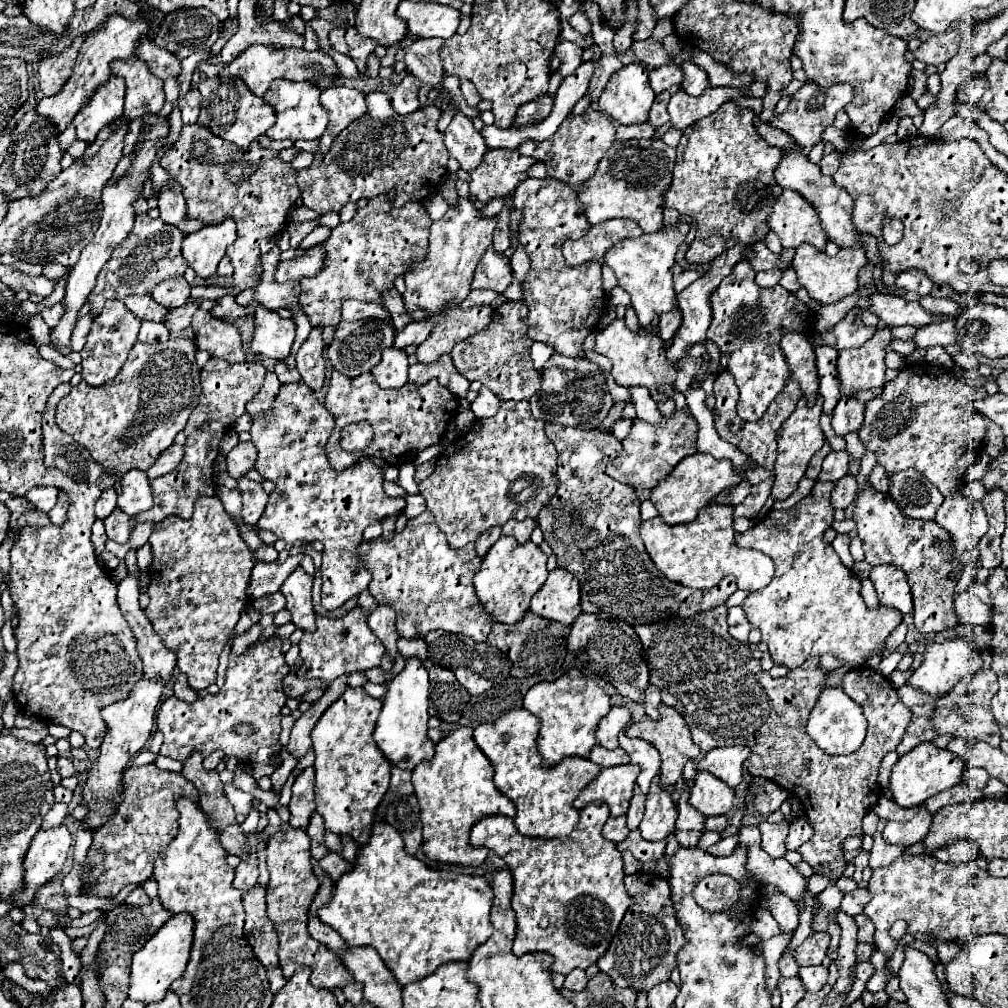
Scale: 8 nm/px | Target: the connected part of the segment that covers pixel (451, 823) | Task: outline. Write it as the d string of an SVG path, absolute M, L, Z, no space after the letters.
M459 727L435 745L435 755L413 769L413 787L421 807L423 849L431 861L481 865L487 857L486 848L469 843L469 829L485 815L515 817L515 805L503 797L493 785L493 767L473 741L471 727Z

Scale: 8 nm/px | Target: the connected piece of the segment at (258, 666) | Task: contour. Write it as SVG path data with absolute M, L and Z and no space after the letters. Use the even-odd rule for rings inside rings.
M269 637L265 645L257 645L253 651L243 653L229 663L227 681L217 695L205 695L193 703L185 703L177 697L167 697L155 719L157 730L164 734L159 754L183 761L195 749L203 757L207 757L215 749L221 749L227 757L237 757L239 761L269 763L269 757L281 751L277 737L281 731L281 707L287 701L281 681L287 673L289 667L281 653L281 641ZM201 707L205 707L205 723L203 717L199 717L201 713L197 713L201 711ZM239 721L249 723L249 735L237 733Z

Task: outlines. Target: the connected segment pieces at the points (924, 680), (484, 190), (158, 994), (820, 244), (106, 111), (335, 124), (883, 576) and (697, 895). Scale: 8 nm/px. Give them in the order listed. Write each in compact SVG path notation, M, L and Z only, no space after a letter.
M955 635L953 639L945 639L941 643L933 641L925 647L923 651L923 663L919 669L915 669L915 673L909 677L909 685L929 693L929 695L935 695L935 697L941 697L945 695L961 677L965 675L973 675L979 667L981 667L981 653L977 649L971 647L971 639L967 635Z
M489 149L487 155L483 155L483 163L469 173L471 193L485 203L495 197L507 197L529 177L527 171L533 163L533 157L525 157L519 151Z
M189 913L173 915L135 955L131 965L129 999L141 1001L143 1005L157 1003L169 991L169 985L179 979L189 961L189 951L193 943L193 917Z
M783 189L783 193L777 197L777 201L775 201L773 209L771 209L771 215L767 217L767 223L769 223L771 231L775 231L775 233L779 235L783 247L793 247L793 249L797 249L801 243L811 243L811 245L817 247L819 251L825 249L827 233L821 229L815 209L813 209L805 199L801 199L801 195L797 195L797 193L791 191L791 189Z
M111 75L109 81L91 95L87 107L75 115L73 123L77 127L77 139L91 143L101 127L111 125L119 115L123 115L123 97L125 97L125 83L123 79Z
M329 87L321 91L321 105L329 111L329 125L321 137L319 153L325 155L339 131L365 113L365 95L353 87Z
M875 565L869 573L881 605L893 605L901 613L911 613L911 591L905 573L895 565Z
M707 875L691 893L693 899L699 901L699 907L711 913L723 913L731 907L739 907L739 883L729 875Z

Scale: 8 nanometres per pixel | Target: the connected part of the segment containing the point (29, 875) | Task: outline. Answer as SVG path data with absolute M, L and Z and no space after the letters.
M57 825L51 829L39 829L31 841L31 847L25 855L25 893L17 895L17 903L29 903L35 887L57 877L69 857L71 851L71 833L65 825Z

